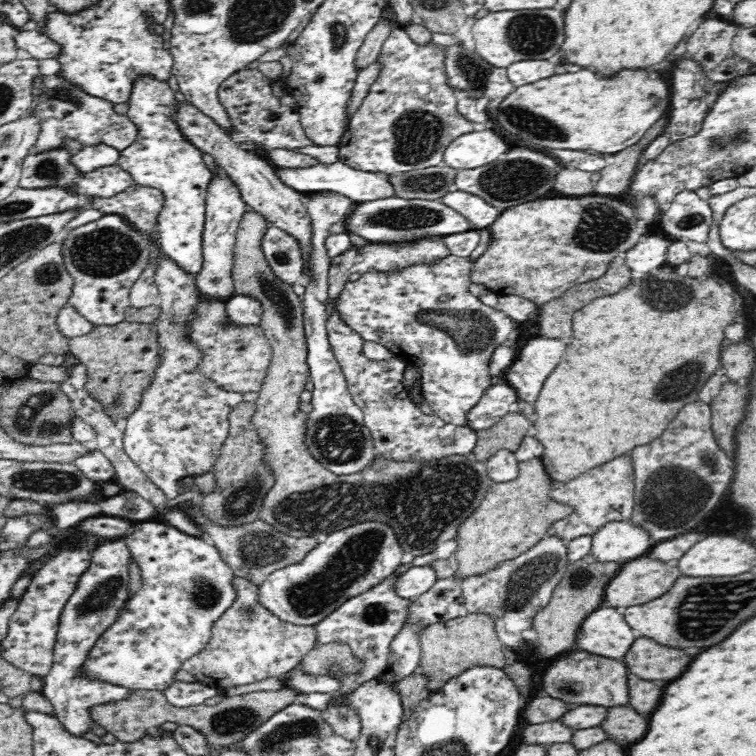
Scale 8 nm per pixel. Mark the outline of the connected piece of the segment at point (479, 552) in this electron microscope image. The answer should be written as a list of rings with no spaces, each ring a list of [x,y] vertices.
[[[541,458],[519,462],[515,479],[491,484],[480,506],[458,528],[457,548],[453,552],[458,570],[454,579],[462,581],[463,578],[484,574],[501,562],[524,554],[550,534],[550,526],[554,522],[570,516],[574,507],[550,499],[552,484]]]

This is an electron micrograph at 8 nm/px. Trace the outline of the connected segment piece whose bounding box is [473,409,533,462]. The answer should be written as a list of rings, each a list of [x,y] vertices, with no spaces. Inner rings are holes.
[[[512,409],[494,426],[478,432],[473,450],[476,460],[485,462],[502,449],[515,453],[532,428],[532,421],[526,415]]]

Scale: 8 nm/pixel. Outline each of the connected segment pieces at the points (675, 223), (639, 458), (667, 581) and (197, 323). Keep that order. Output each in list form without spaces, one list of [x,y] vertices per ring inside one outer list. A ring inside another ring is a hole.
[[[678,192],[660,215],[662,230],[672,240],[707,242],[713,221],[712,212],[709,204],[695,192]]]
[[[702,401],[688,404],[678,412],[678,418],[674,418],[660,438],[632,450],[635,505],[630,520],[644,527],[655,542],[690,532],[706,516],[706,512],[722,500],[732,482],[734,460],[718,446],[711,427],[711,417],[709,404]]]
[[[646,555],[627,561],[621,565],[616,576],[609,580],[605,586],[601,606],[621,610],[645,604],[654,598],[660,598],[662,594],[666,594],[678,576],[680,576],[678,566],[670,566],[668,562],[660,562],[660,560]]]
[[[200,295],[193,317],[189,320],[187,338],[201,350],[199,370],[216,386],[228,392],[259,392],[266,378],[273,350],[260,324],[240,326],[231,324],[225,312],[225,302],[206,299]]]

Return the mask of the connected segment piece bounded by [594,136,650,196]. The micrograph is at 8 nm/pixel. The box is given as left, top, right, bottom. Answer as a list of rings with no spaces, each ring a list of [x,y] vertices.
[[[648,136],[642,138],[640,144],[634,144],[630,146],[630,150],[622,150],[620,154],[614,154],[614,156],[604,156],[606,158],[606,170],[600,170],[598,174],[602,174],[594,188],[596,194],[622,194],[626,190],[630,189],[630,182],[632,182],[632,176],[636,174],[636,170],[639,168],[638,158],[644,150],[644,146],[648,144]]]

